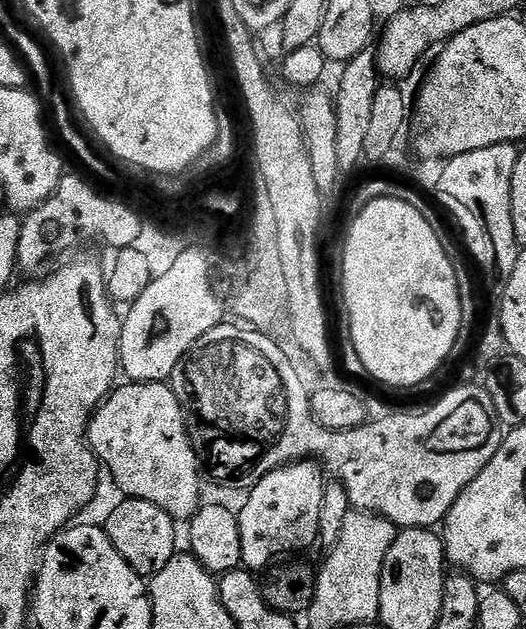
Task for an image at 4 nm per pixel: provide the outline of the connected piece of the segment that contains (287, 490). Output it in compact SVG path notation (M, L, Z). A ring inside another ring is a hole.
M298 461L288 463L286 467L276 467L269 471L263 481L249 488L244 496L245 504L239 507L237 520L239 521L239 537L243 541L242 566L246 570L266 570L281 555L309 548L318 542L319 513L323 513L323 493L327 479L322 468L313 461Z

